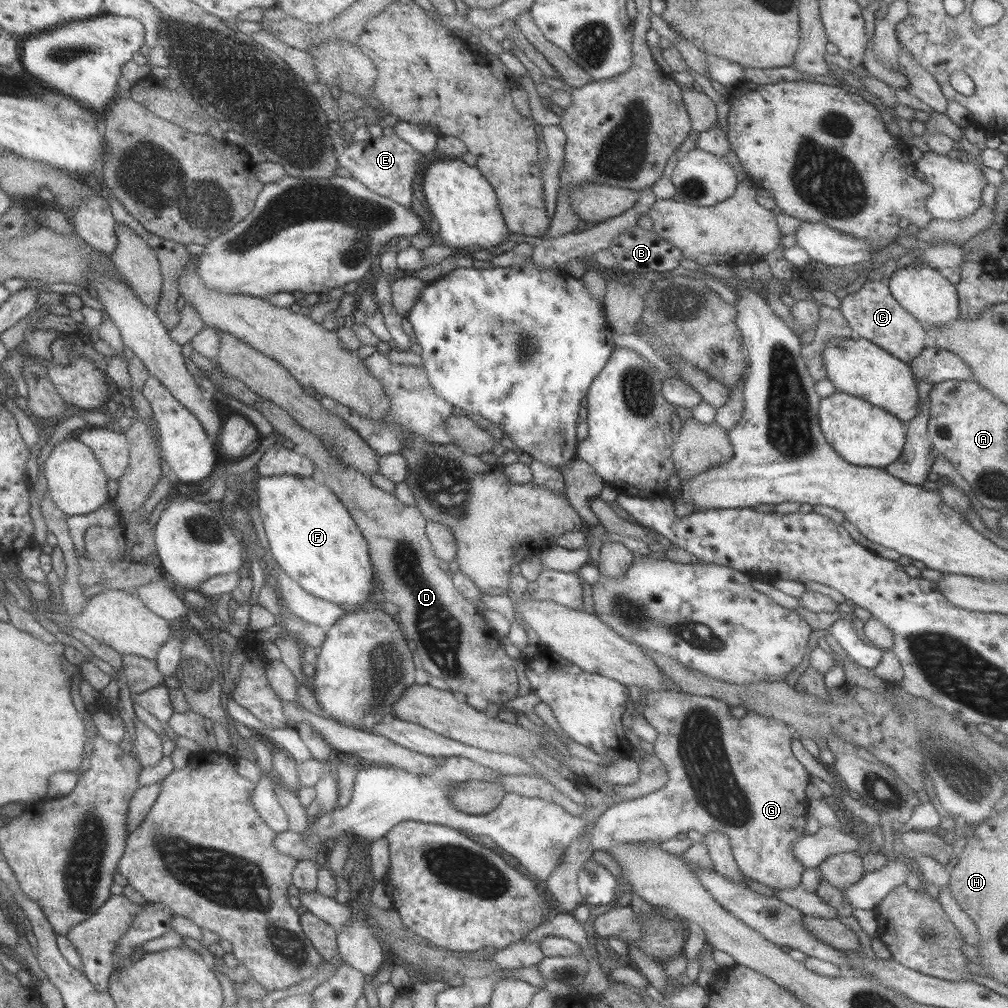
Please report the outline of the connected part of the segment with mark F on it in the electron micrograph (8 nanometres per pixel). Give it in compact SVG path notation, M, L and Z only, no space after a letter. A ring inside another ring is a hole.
M293 474L259 476L254 484L255 504L260 510L271 551L280 568L304 590L318 598L352 609L365 603L376 579L369 546L349 510L330 487L326 483L316 482L312 475Z

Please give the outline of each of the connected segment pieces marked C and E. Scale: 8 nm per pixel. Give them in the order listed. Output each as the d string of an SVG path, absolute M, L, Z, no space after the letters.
M866 281L858 292L843 294L840 301L843 317L852 328L852 339L874 341L874 344L907 363L926 348L927 328L894 299L886 283Z
M397 134L390 137L371 137L365 142L352 143L348 148L343 148L338 155L338 167L348 170L352 178L362 182L370 191L394 199L396 203L410 208L412 185L415 174L426 162L424 155L424 153L420 153L412 146L404 143Z

